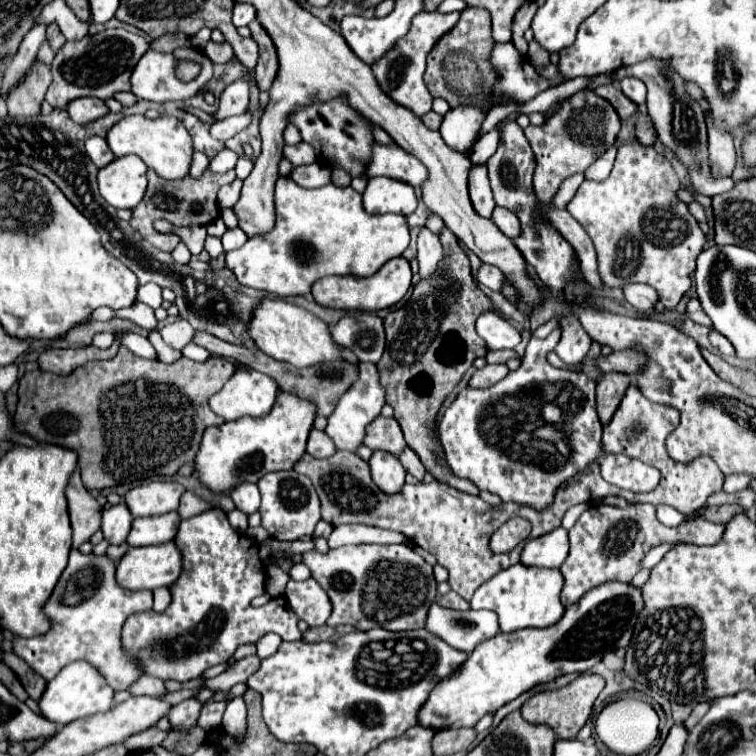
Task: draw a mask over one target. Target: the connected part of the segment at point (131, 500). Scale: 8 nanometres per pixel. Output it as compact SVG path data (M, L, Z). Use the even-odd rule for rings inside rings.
M155 480L134 486L125 495L125 503L133 517L163 515L169 511L177 511L183 493L185 487L181 483Z

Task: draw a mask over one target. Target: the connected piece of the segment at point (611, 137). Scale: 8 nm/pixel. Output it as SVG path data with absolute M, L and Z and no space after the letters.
M579 91L567 101L559 105L559 111L549 117L541 127L529 125L525 129L525 137L529 139L529 145L533 149L537 167L533 173L533 191L537 197L537 215L543 217L549 225L553 225L561 237L571 243L575 249L579 261L581 261L581 271L587 279L587 283L595 289L603 289L603 281L599 279L597 273L597 257L595 257L595 247L589 239L589 235L583 231L583 227L571 217L566 209L557 209L553 205L553 197L565 177L571 177L575 173L585 171L601 153L605 153L613 143L619 133L621 121L615 109L605 101L599 99L593 91Z

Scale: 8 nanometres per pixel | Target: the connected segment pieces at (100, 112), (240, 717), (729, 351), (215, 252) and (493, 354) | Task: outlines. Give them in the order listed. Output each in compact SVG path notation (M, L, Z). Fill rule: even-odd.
M83 97L83 99L71 101L67 105L67 113L71 115L71 119L75 123L89 123L89 121L95 121L95 119L103 117L105 113L109 113L109 109L101 99Z
M243 697L229 699L221 727L227 727L227 731L231 731L231 735L243 735L245 725L247 725L247 719L245 719L245 701L243 701Z
M711 331L711 335L709 335L709 339L711 339L711 343L713 343L713 347L717 347L723 355L727 355L727 357L733 357L735 355L735 349L731 347L731 343L721 335L721 333L717 333L717 331Z
M207 237L207 241L205 241L205 251L211 255L211 259L219 257L219 255L223 253L221 239L219 239L219 237Z
M489 351L487 363L505 363L507 359L515 359L515 357L517 357L515 351Z

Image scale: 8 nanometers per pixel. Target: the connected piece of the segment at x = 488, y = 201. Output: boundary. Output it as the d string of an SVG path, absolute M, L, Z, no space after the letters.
M485 165L471 169L469 197L471 197L471 205L475 207L475 213L489 219L493 209L495 209L495 201L493 201L493 195L491 195L491 187L487 183L487 167Z

